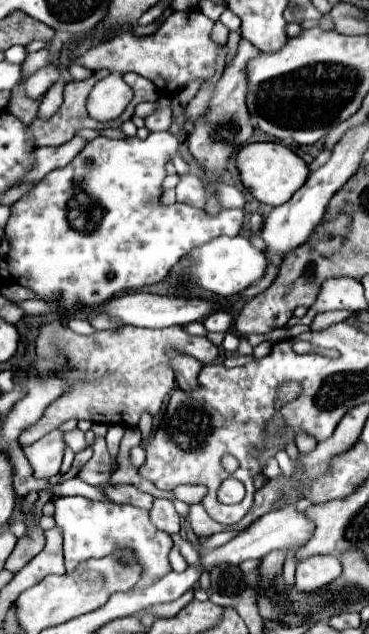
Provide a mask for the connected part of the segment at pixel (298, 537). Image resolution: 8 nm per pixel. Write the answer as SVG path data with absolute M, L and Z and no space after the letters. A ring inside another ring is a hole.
M288 506L284 510L276 510L276 512L268 512L258 522L254 522L246 532L240 532L234 540L230 540L228 544L204 554L202 556L202 566L206 570L210 570L214 564L222 564L222 562L240 564L240 562L250 560L250 558L264 558L272 550L288 550L283 567L283 577L287 585L293 585L296 571L294 552L312 536L312 532L314 532L314 524L304 514L296 512L294 506Z

